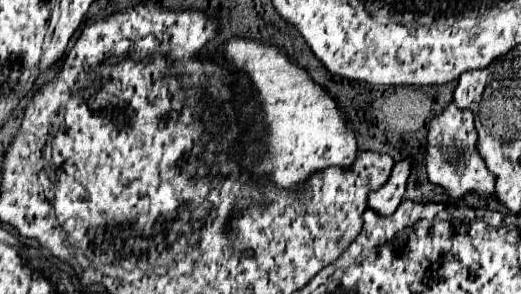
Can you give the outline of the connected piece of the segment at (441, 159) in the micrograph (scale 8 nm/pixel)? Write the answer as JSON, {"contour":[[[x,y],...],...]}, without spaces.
{"contour":[[[453,103],[443,109],[429,125],[427,143],[427,175],[429,181],[441,185],[453,199],[463,197],[467,191],[477,191],[479,195],[493,195],[493,175],[487,171],[483,157],[475,149],[477,131],[473,125],[473,113],[469,109],[457,109]]]}

